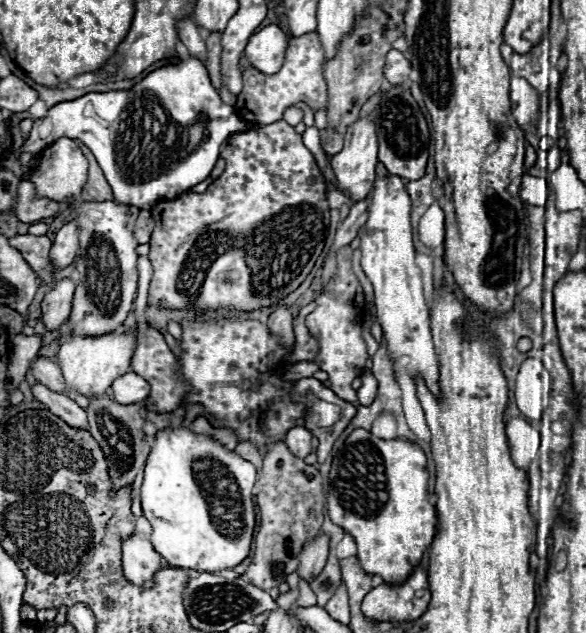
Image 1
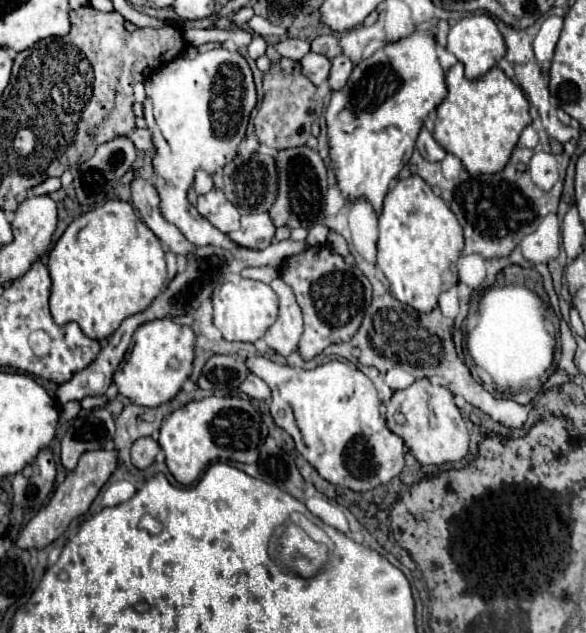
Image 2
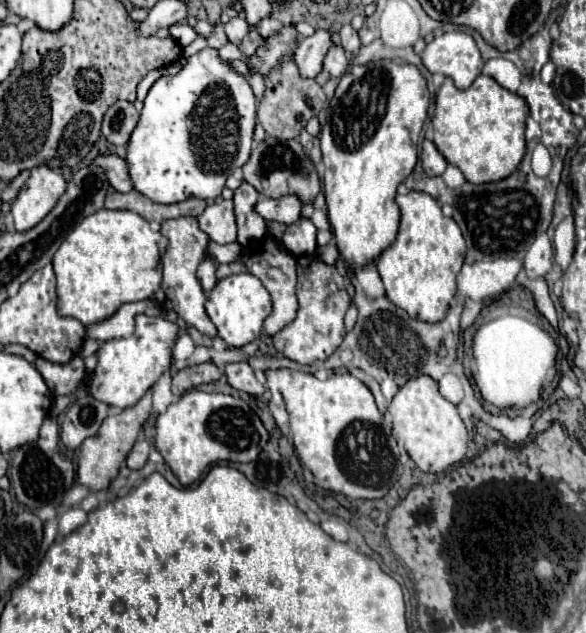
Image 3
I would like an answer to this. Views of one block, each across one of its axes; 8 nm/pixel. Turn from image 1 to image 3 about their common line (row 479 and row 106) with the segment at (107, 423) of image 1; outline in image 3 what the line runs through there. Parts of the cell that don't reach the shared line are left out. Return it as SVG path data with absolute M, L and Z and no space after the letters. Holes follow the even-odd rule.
M118 100L104 114L102 136L114 146L120 146L120 144L126 146L138 120L140 120L140 112L136 110L136 106L128 100Z

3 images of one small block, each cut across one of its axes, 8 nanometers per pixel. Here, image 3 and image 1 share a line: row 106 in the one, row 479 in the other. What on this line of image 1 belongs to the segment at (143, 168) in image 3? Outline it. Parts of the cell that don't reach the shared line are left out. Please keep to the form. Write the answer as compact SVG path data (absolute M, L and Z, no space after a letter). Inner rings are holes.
M176 426L158 430L154 446L144 468L142 482L142 510L152 524L154 550L174 568L190 568L198 572L216 572L238 566L250 552L254 532L254 506L252 488L256 482L256 468L226 450L218 440L208 434L196 434L190 426Z

